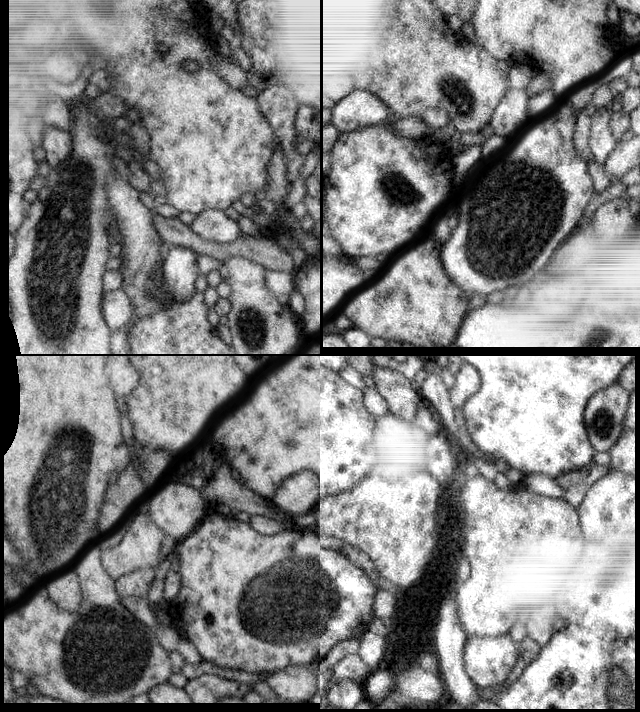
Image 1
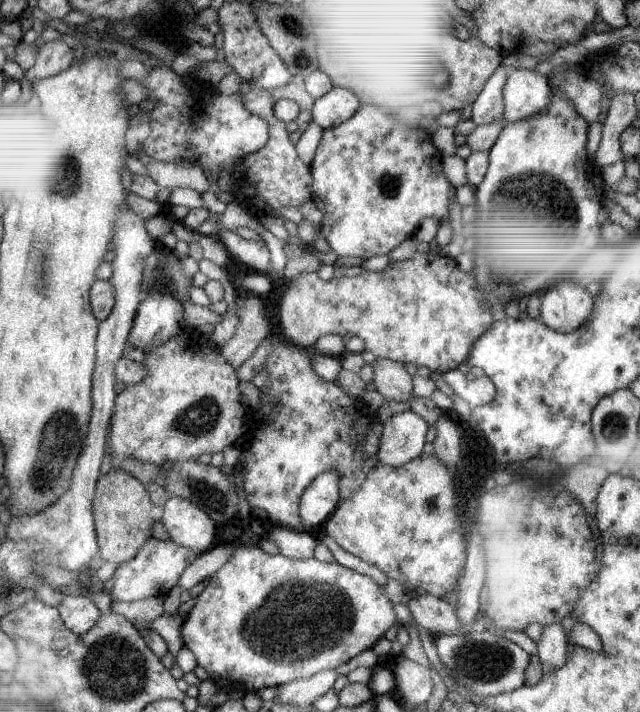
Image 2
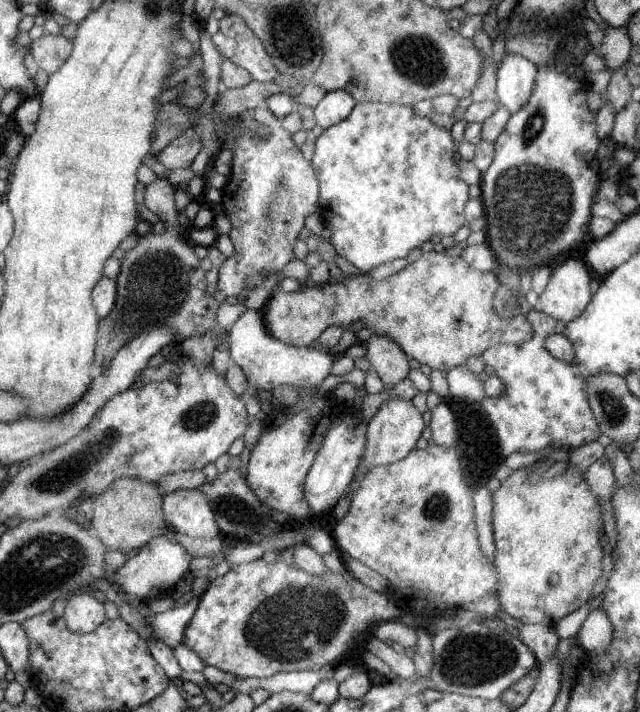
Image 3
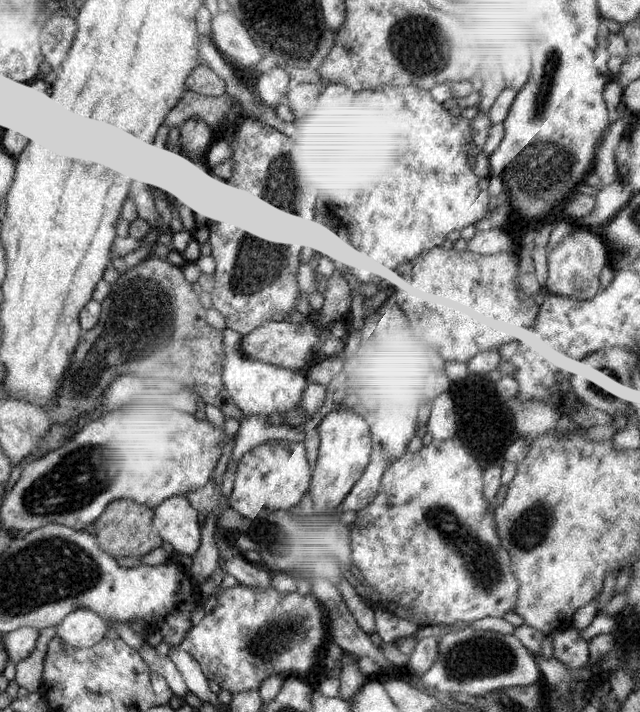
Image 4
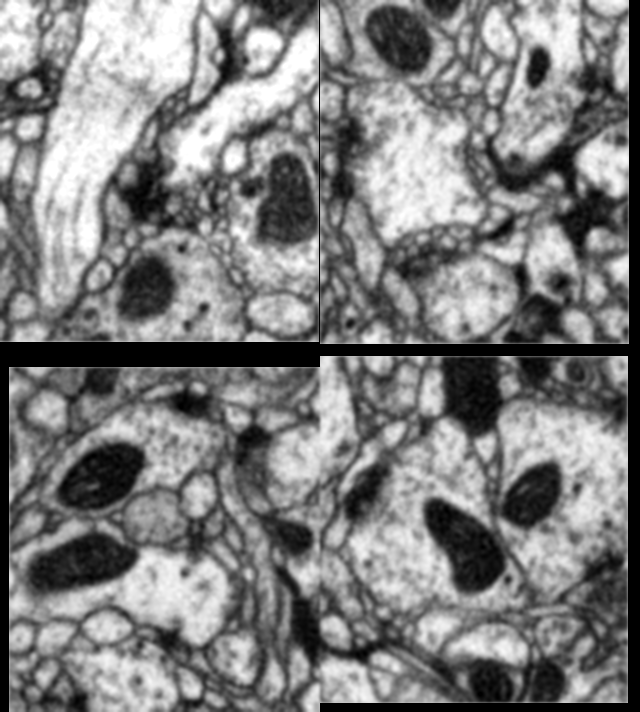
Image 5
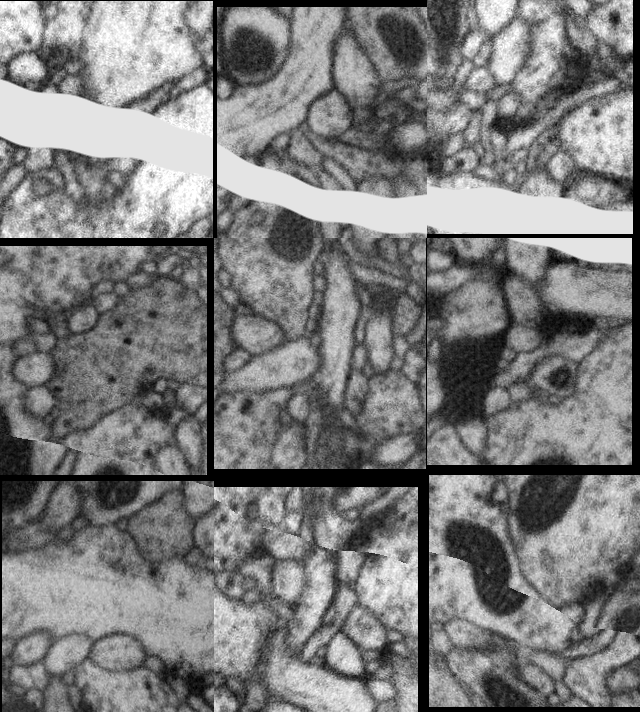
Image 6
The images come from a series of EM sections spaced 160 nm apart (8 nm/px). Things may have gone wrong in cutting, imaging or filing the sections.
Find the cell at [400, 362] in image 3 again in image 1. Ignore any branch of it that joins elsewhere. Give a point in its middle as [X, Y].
[397, 388]

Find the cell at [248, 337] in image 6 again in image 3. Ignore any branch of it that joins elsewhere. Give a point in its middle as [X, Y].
[441, 311]

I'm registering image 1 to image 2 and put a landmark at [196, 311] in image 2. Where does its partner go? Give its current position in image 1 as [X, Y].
[217, 322]

